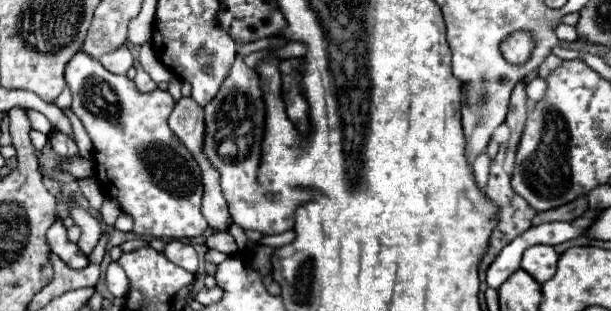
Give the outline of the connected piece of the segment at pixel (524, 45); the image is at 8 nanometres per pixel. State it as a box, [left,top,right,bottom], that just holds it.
[500,31,534,64]

